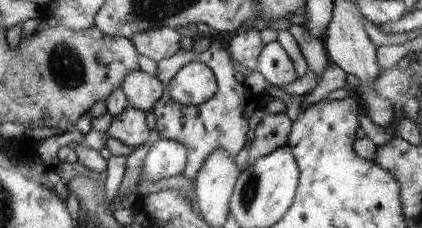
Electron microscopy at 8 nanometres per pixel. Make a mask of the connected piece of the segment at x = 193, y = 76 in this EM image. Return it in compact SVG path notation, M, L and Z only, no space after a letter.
M192 61L177 71L165 91L180 105L197 106L217 93L217 78L206 64Z

